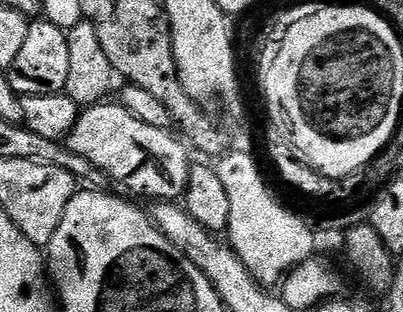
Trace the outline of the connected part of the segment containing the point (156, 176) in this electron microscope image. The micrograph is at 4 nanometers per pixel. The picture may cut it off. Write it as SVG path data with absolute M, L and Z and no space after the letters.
M118 102L110 103L96 103L81 111L74 130L68 135L67 148L86 158L97 173L105 172L112 180L128 180L129 190L140 196L153 196L151 199L156 202L179 201L188 191L192 169L189 149L175 135L172 137L171 131L146 126L146 122L134 118Z

